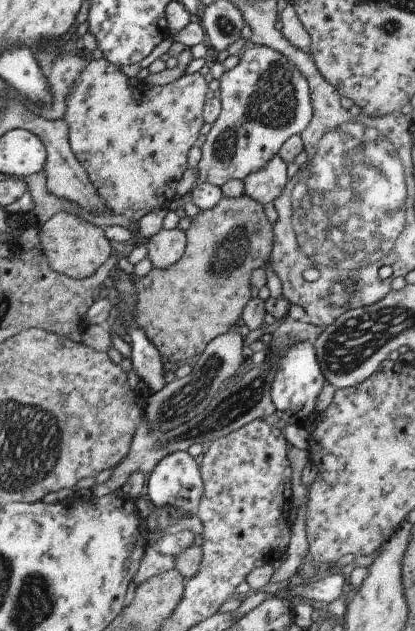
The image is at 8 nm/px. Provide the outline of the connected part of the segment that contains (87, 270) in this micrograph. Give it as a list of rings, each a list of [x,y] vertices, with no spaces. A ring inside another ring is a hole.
[[[65,211],[51,216],[40,228],[38,235],[49,266],[55,272],[74,279],[91,276],[113,254],[110,240],[101,227]]]

